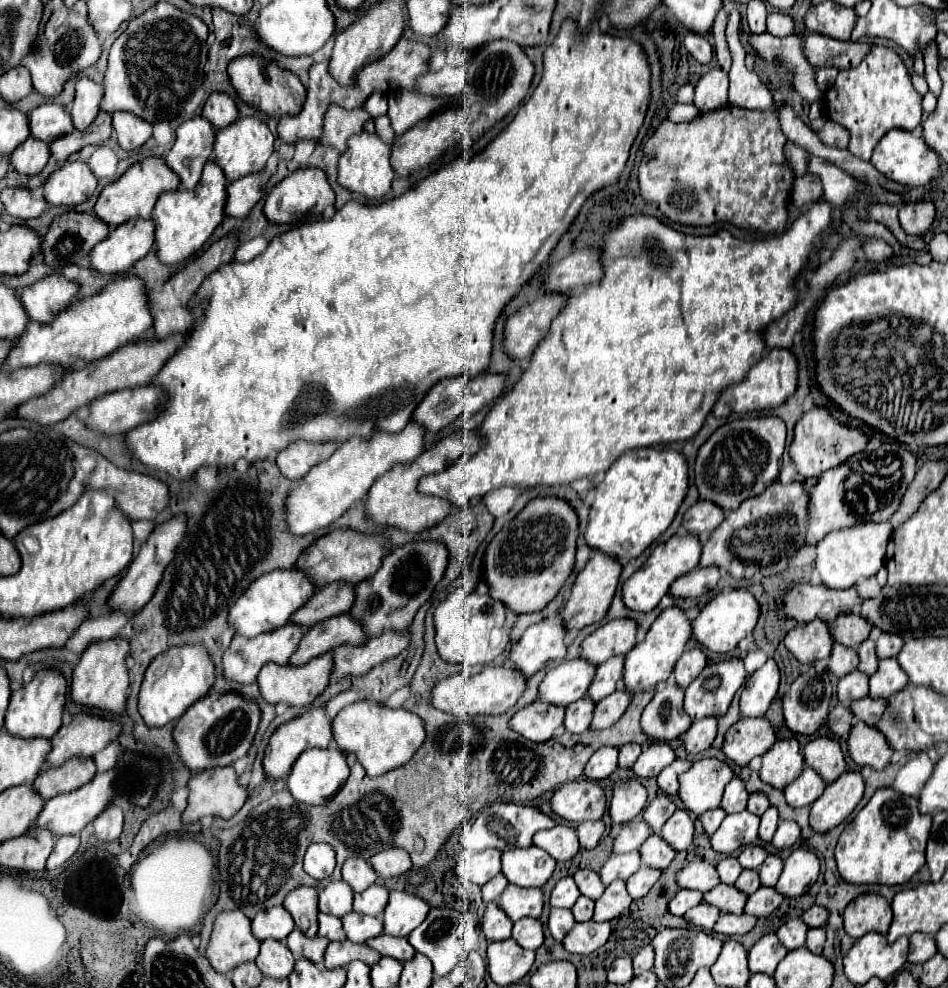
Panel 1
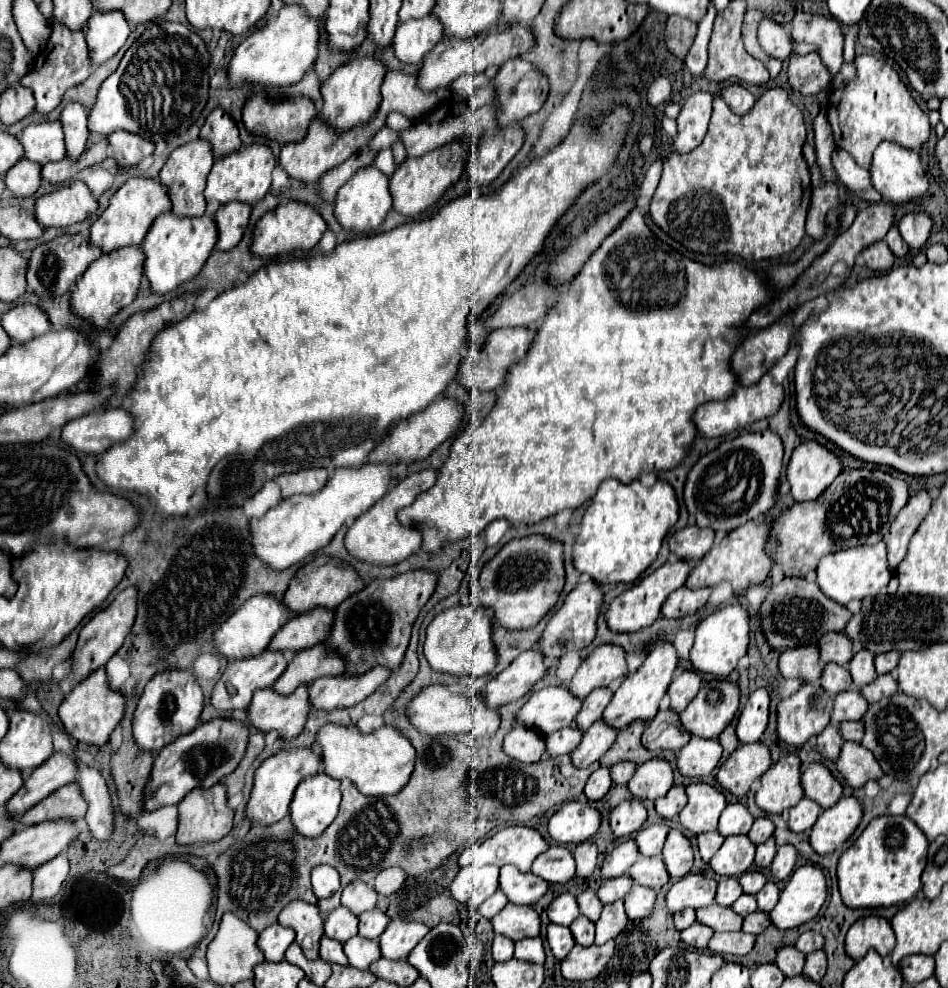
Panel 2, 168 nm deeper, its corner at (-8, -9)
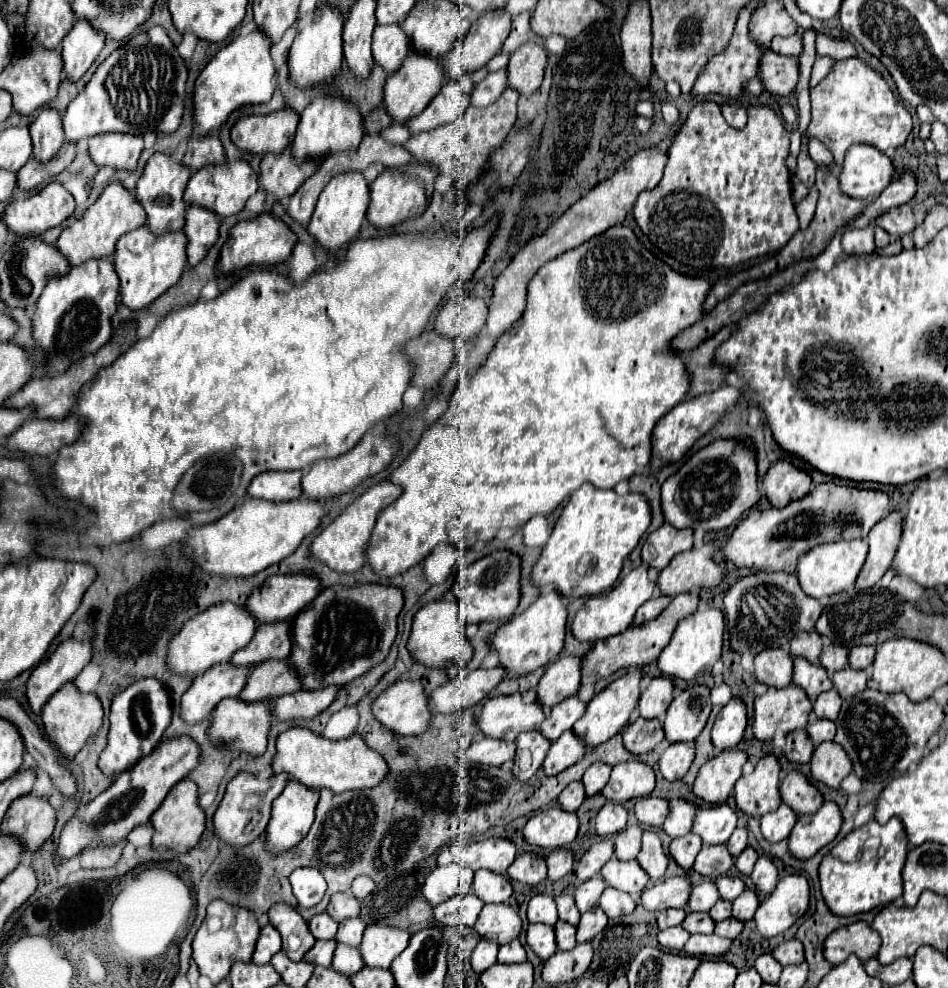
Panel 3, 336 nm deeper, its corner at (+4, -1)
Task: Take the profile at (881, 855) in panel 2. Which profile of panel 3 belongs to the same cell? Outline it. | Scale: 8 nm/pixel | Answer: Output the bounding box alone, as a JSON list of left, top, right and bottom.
[820,819,908,915]

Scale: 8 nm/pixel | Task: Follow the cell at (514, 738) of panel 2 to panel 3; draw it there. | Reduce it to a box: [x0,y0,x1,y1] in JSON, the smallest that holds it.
[466,739,514,765]

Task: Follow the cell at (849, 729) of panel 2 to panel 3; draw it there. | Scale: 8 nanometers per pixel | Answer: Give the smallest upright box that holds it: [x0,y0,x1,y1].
[808,719,834,745]

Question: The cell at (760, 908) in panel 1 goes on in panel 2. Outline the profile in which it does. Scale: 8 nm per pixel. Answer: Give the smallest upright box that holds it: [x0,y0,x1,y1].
[742,911,770,935]

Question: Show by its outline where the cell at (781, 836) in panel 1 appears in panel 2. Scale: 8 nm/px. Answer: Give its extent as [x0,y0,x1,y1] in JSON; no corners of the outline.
[770,847,798,881]

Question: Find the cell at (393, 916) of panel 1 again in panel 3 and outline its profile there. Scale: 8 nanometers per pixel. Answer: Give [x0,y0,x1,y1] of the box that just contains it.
[360,923,410,969]

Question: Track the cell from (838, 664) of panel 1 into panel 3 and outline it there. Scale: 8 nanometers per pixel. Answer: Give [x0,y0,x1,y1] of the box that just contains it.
[794,657,832,701]

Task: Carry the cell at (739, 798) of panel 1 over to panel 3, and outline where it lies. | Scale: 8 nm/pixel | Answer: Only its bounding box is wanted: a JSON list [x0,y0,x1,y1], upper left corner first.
[692,803,738,845]

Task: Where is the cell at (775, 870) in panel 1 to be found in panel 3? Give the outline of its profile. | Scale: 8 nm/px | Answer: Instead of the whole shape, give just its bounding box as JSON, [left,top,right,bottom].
[732,887,758,921]

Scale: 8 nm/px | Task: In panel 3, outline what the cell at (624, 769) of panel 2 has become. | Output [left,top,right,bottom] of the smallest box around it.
[582,763,612,795]

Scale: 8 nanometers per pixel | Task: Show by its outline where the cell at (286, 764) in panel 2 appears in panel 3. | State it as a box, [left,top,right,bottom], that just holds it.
[214,771,286,847]

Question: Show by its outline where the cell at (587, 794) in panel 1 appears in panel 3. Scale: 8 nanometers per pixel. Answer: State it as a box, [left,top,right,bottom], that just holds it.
[524,807,578,849]

